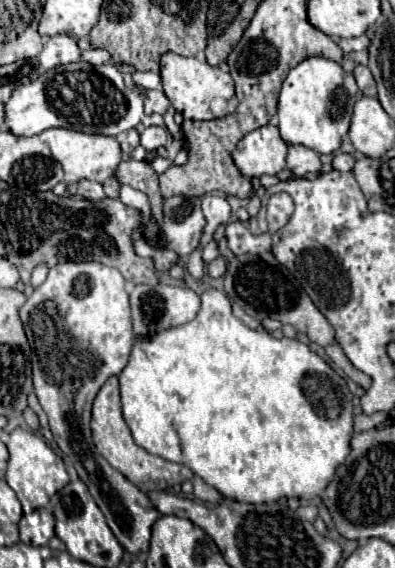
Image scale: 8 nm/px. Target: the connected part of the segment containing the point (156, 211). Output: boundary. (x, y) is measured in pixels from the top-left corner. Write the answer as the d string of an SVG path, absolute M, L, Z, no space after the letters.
M120 162L118 166L118 178L122 184L130 184L136 190L142 190L150 198L152 216L162 224L162 196L158 188L158 174L150 168L148 162Z

